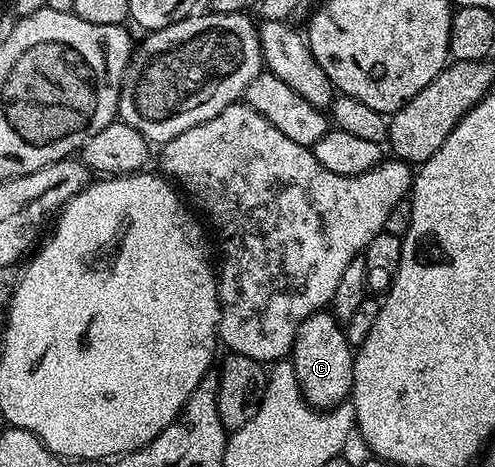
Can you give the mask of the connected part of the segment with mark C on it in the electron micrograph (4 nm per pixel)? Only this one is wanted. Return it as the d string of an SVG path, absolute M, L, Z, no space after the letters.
M328 310L317 311L295 333L291 352L291 362L295 377L305 400L318 409L337 407L346 402L353 390L353 356L354 348L350 347L345 336L344 326Z

